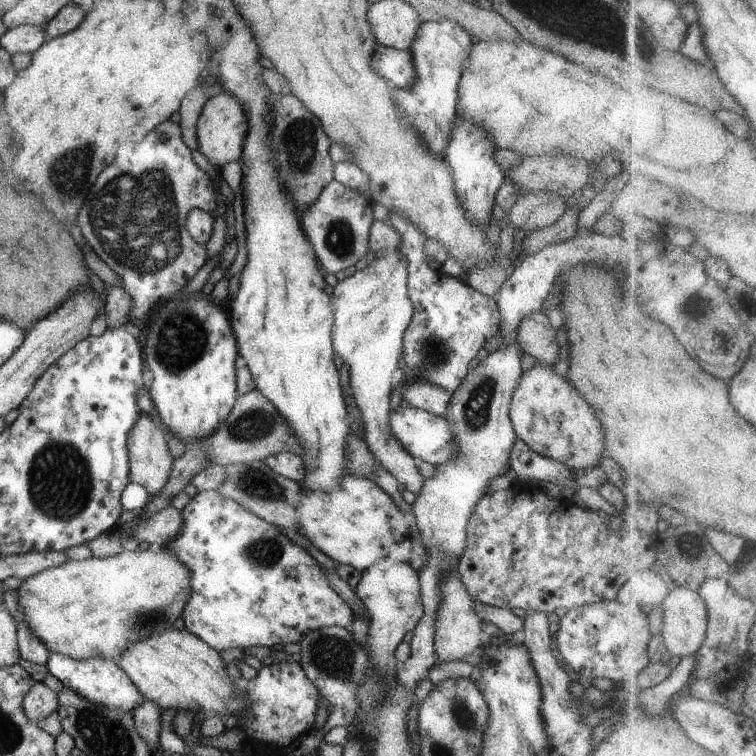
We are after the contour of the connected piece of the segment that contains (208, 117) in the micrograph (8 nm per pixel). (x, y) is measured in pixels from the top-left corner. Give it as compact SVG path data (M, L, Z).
M222 91L210 98L203 106L196 127L197 150L217 168L240 160L245 134L248 132L247 118L243 106L230 93Z

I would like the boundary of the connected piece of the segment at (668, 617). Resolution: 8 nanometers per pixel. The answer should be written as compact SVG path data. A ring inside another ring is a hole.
M678 587L671 591L663 602L665 610L665 629L663 635L668 648L674 656L681 659L695 656L703 648L709 633L709 606L701 591L690 587Z

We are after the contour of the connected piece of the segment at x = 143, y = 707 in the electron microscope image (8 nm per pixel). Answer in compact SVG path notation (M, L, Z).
M143 700L132 712L135 731L146 743L151 754L160 747L160 731L162 726L162 710L149 700Z

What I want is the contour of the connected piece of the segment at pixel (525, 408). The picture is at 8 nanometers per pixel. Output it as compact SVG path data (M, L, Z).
M536 366L522 373L511 398L509 417L518 439L539 455L560 461L571 471L609 465L598 415L551 366Z

